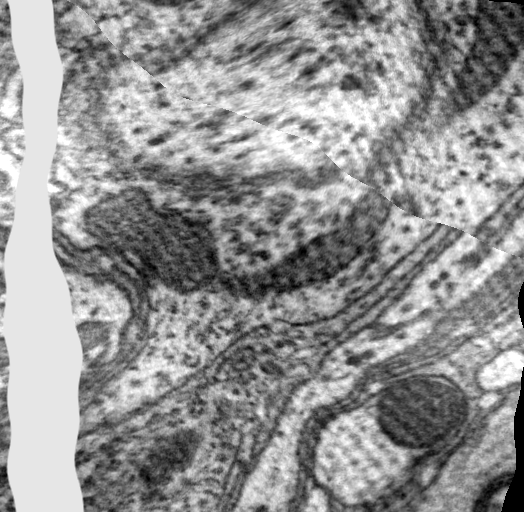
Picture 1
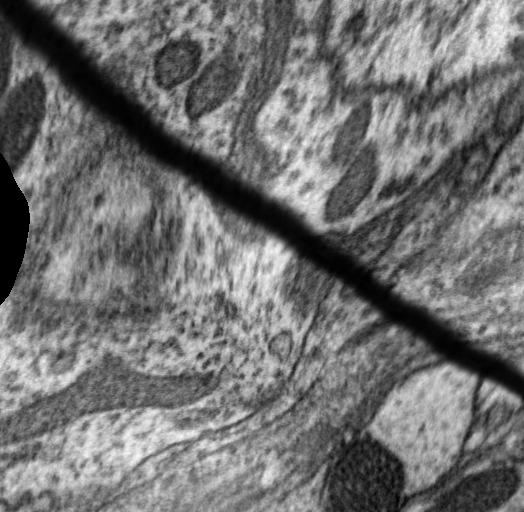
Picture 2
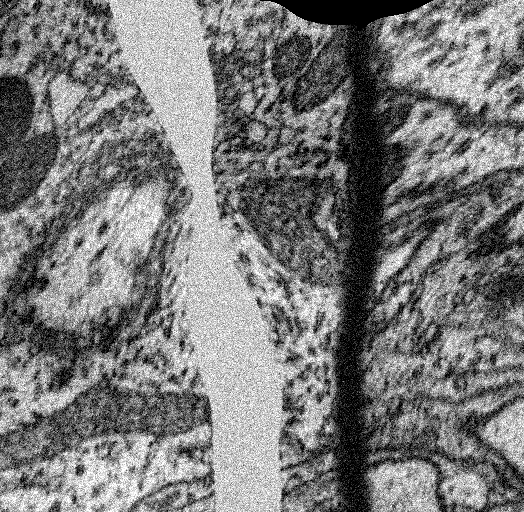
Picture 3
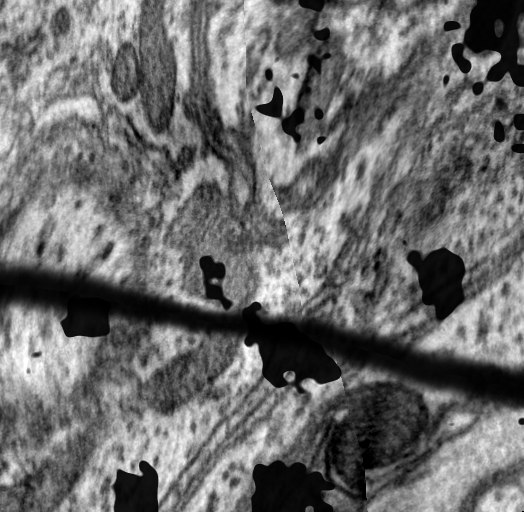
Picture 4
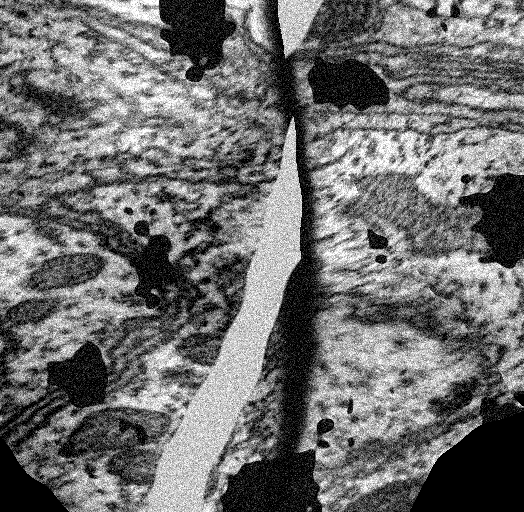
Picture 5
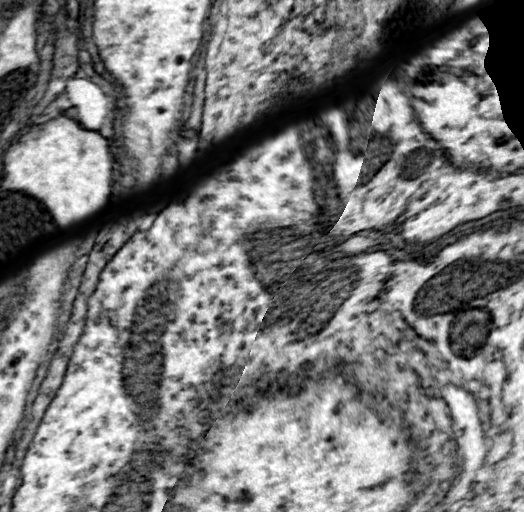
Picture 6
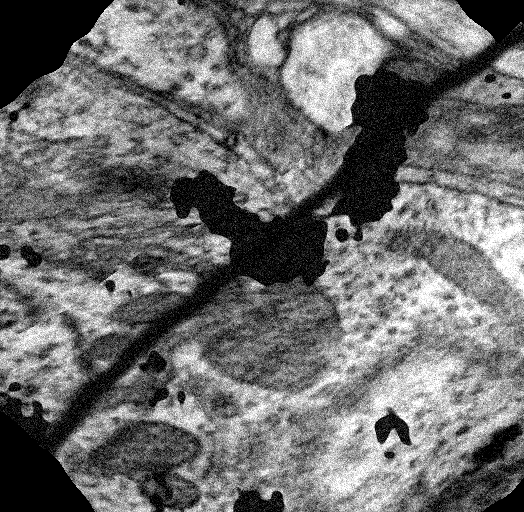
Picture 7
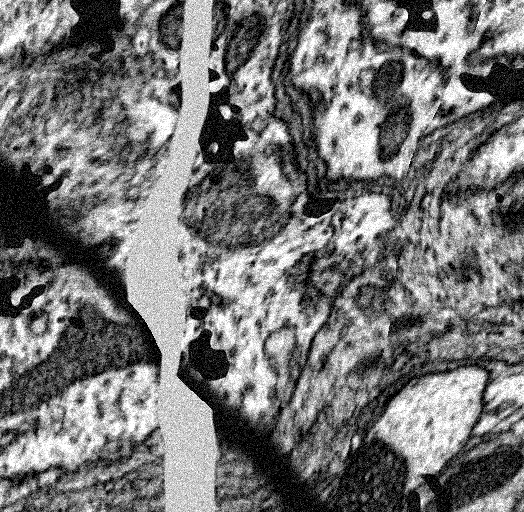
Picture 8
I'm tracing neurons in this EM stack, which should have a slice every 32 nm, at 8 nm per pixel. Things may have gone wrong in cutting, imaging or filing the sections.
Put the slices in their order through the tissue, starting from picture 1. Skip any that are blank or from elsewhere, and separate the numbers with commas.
1, 4, 6, 7, 5, 3, 2, 8

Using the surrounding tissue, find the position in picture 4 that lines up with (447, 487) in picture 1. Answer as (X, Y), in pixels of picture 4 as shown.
(478, 441)

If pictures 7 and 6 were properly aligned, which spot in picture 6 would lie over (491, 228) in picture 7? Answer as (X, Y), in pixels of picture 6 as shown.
(94, 381)

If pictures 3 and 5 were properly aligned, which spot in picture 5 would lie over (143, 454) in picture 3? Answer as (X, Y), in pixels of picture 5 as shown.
(427, 167)

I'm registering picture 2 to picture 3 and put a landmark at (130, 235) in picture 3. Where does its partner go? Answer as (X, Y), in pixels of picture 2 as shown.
(126, 216)

